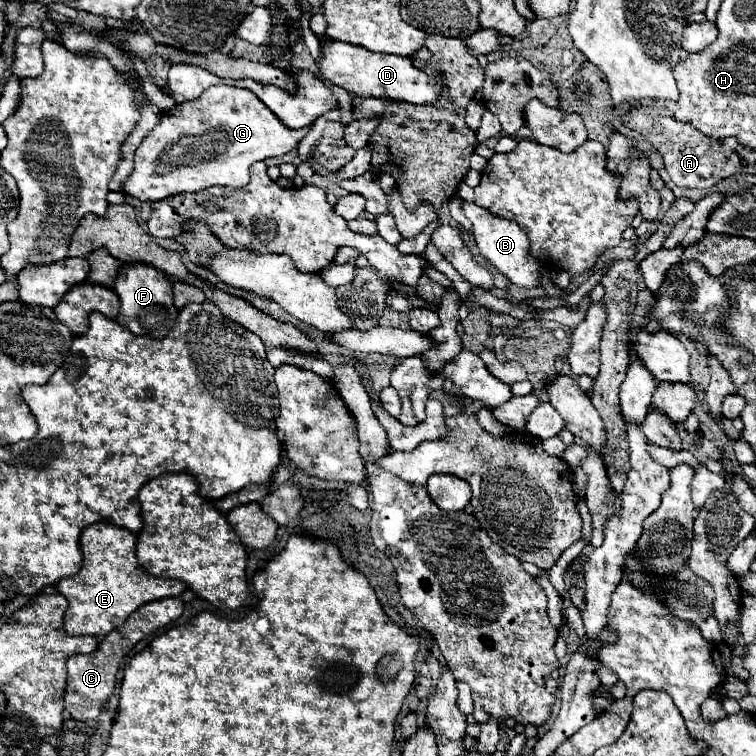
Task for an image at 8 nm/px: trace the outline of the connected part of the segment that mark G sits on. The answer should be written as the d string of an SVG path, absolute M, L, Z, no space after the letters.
M227 85L209 87L199 99L163 113L159 125L135 151L135 171L123 183L123 193L139 201L159 201L213 185L245 187L253 163L293 151L311 129L313 123L301 129L287 127L249 89Z

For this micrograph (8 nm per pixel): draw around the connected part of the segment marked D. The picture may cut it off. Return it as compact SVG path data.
M331 41L327 47L321 47L323 59L319 63L321 77L343 87L349 93L361 97L387 97L393 101L407 103L433 103L443 91L443 75L427 75L423 69L415 67L411 57L403 55L383 55L369 51L361 45L351 45L343 41Z

